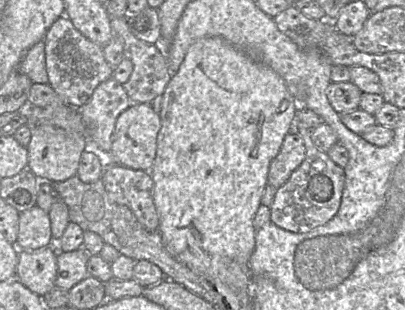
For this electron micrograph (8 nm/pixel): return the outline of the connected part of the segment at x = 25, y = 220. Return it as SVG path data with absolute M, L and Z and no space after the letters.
M37 205L21 212L16 247L19 250L35 251L52 245L49 212Z

